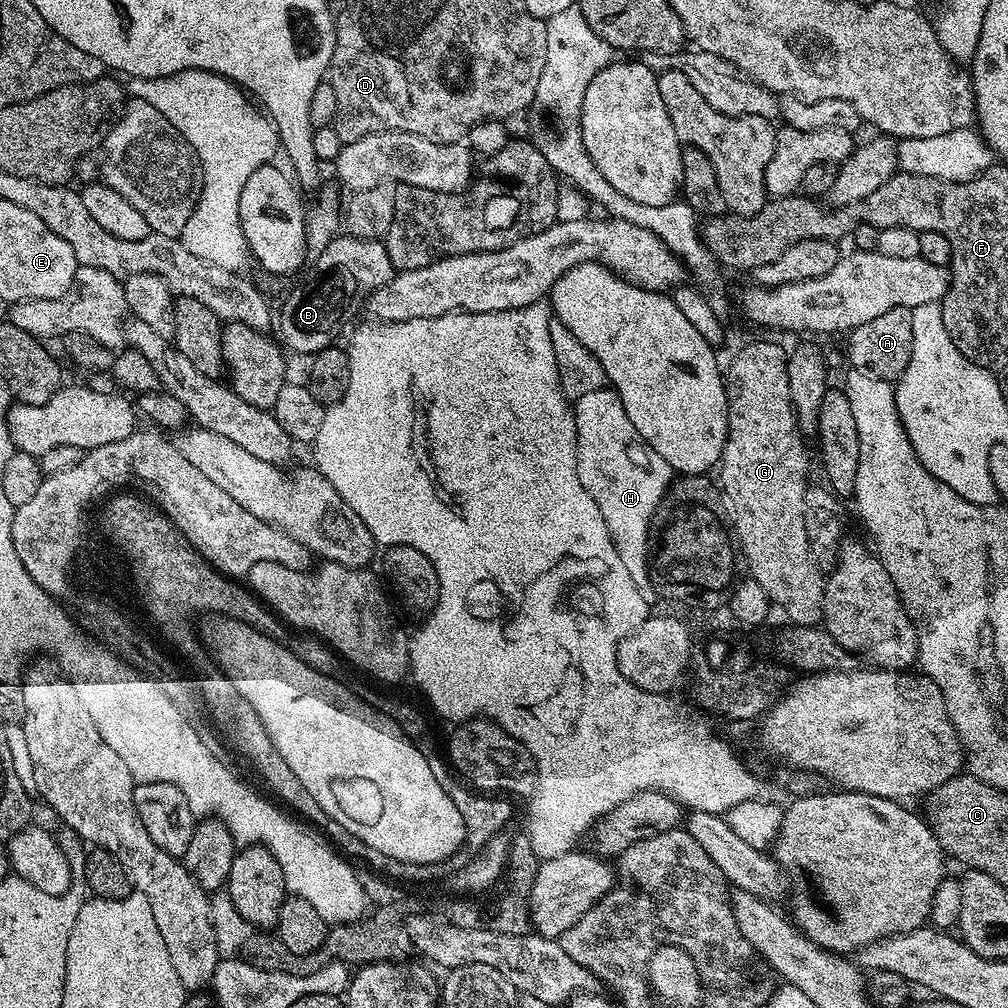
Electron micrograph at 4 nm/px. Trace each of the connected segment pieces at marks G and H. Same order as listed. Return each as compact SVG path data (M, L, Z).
M756 340L748 344L726 368L728 390L728 437L720 455L718 484L730 509L730 524L738 541L742 560L748 563L751 579L766 590L768 599L781 608L796 626L816 626L824 614L825 573L814 562L810 542L806 538L804 495L808 480L808 448L800 431L794 406L790 402L788 377L789 353L772 340Z
M605 386L602 390L594 390L591 394L582 394L582 398L574 401L574 411L578 478L582 478L582 486L586 486L586 494L594 498L594 503L602 514L602 522L606 522L612 541L616 543L618 558L622 558L626 570L630 570L630 578L634 578L634 586L638 586L640 592L647 593L653 576L650 571L650 533L654 528L656 508L664 501L665 494L674 483L670 462L666 462L666 458L662 458L662 454L658 454L658 450L651 448L642 438L642 434L638 434L638 430L634 430L634 422L630 422L630 417L626 414L626 406L622 406L622 398L615 388Z

